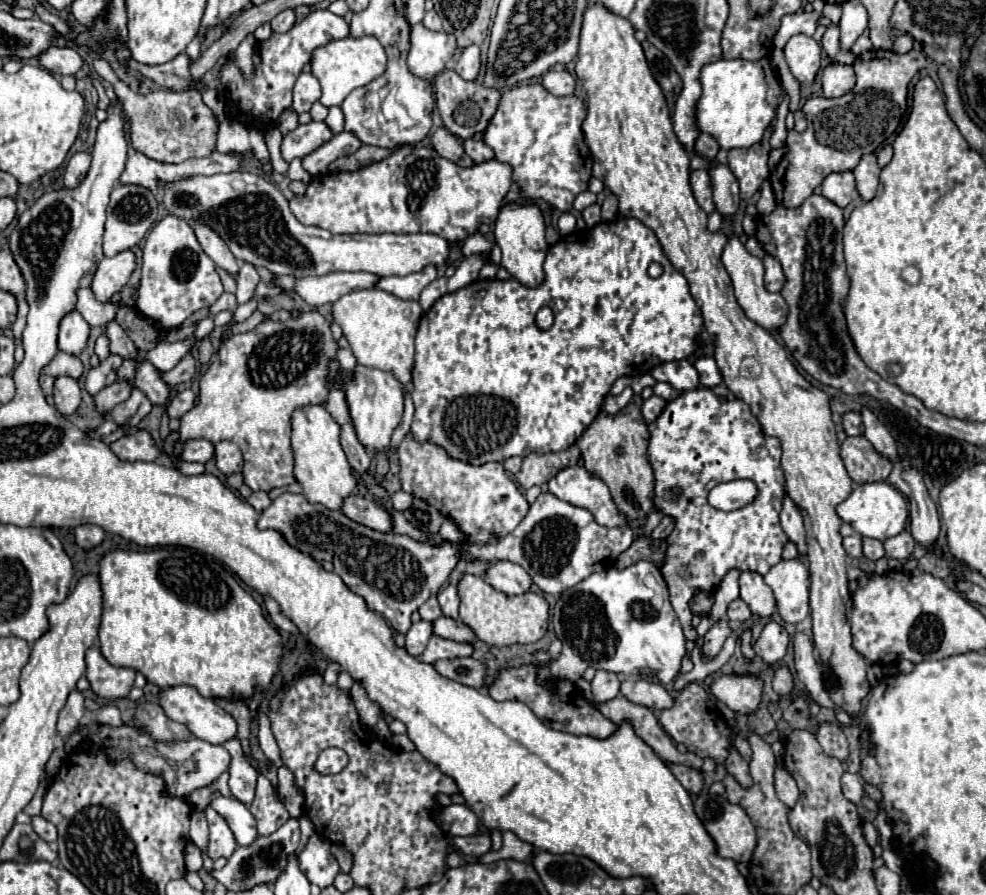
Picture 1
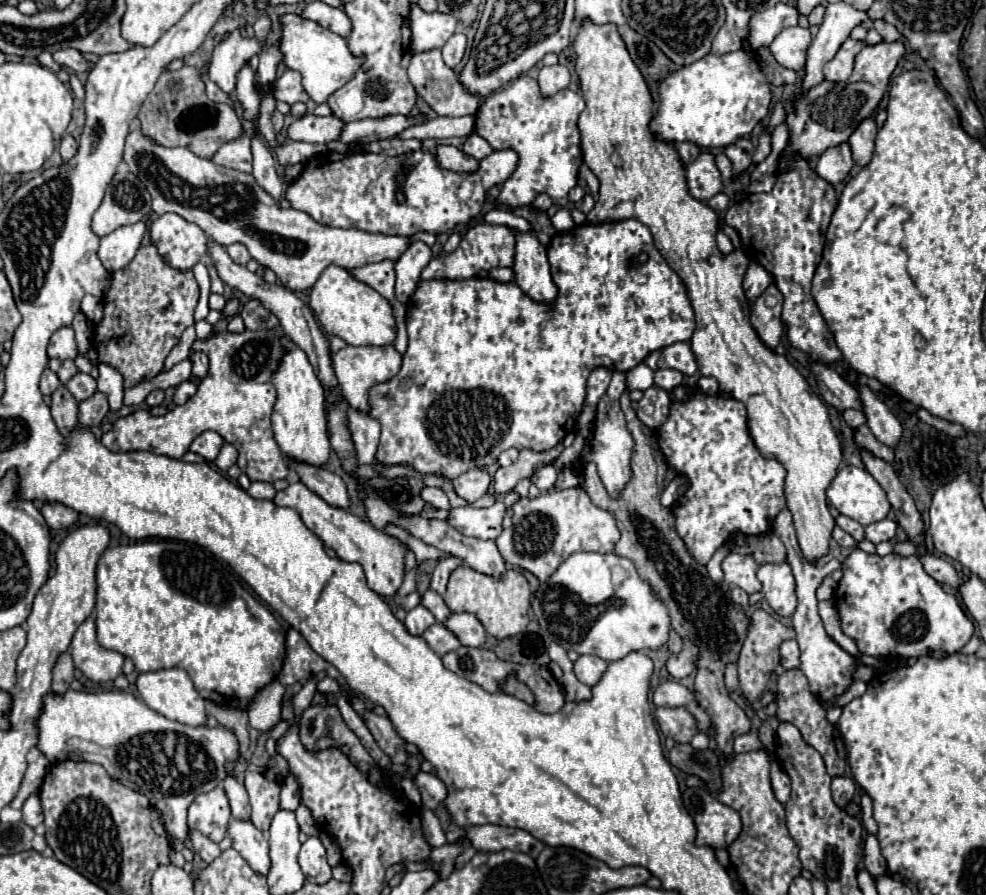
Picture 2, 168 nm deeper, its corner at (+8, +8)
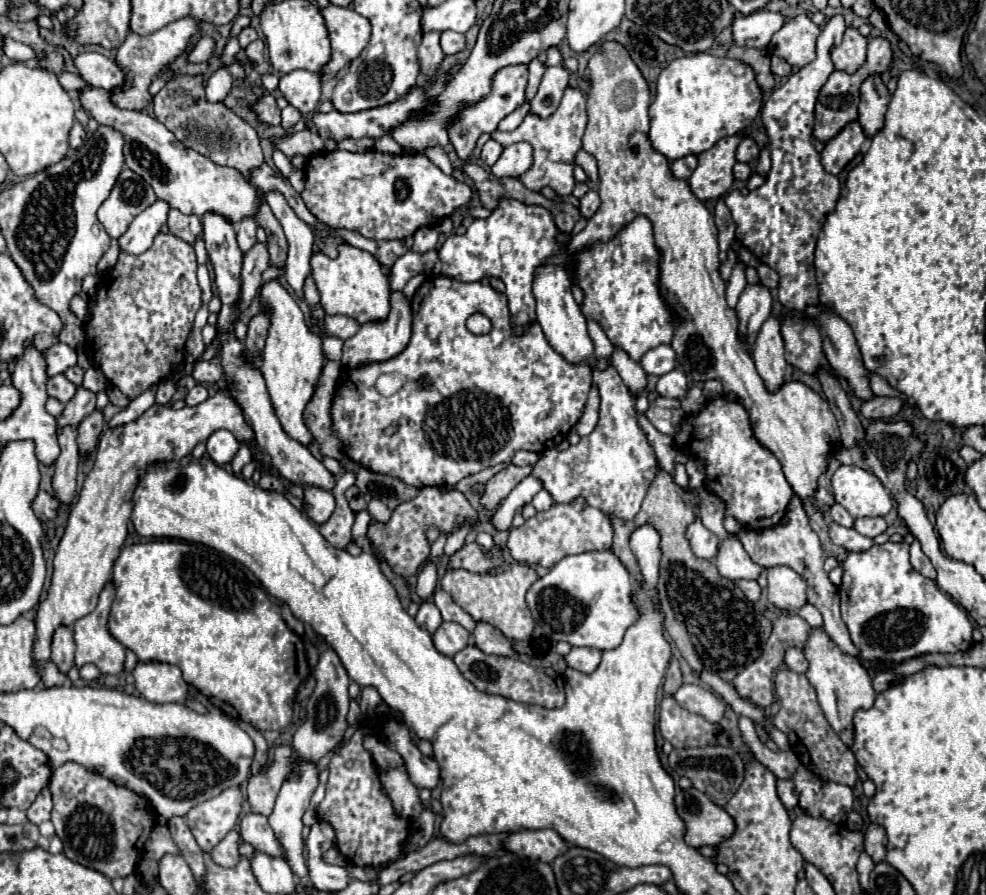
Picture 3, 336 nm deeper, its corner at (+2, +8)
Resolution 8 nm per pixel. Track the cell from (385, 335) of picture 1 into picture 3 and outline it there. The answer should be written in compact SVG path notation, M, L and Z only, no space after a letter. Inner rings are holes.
M340 246L338 258L330 260L324 254L314 254L310 258L312 276L316 280L318 292L322 296L322 308L328 316L348 316L354 318L358 324L366 324L372 320L386 320L390 312L390 288L388 278L384 276L378 260L354 246Z

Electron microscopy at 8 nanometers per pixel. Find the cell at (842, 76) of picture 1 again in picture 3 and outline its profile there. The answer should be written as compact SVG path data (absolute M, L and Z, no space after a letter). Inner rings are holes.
M848 28L844 34L844 42L832 50L834 68L848 74L860 70L866 60L866 42L868 40L856 28Z

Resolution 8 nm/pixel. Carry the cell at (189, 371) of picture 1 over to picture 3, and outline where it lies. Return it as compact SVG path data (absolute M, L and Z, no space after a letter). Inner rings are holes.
M158 234L144 254L120 254L116 266L100 280L100 290L90 298L90 320L84 324L88 352L94 366L130 400L158 384L184 362L184 342L192 330L194 314L202 304L196 268L198 262L190 244L172 234Z

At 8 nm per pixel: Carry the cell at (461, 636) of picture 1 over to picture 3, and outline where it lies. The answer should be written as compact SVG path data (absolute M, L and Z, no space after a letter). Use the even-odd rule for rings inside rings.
M478 622L476 628L472 630L472 640L474 644L486 652L486 654L502 654L502 656L516 656L512 650L510 640L494 626L488 622Z

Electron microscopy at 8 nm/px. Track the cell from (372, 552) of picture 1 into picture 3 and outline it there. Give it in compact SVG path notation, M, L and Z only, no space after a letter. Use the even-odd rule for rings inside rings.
M304 486L304 514L316 524L326 524L334 512L334 496L316 486Z

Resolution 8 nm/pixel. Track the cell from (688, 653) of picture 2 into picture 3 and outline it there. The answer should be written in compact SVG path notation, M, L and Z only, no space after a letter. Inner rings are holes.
M674 658L668 666L668 672L666 672L666 680L664 680L664 696L672 696L678 688L682 686L682 670L680 670L680 664L678 660Z

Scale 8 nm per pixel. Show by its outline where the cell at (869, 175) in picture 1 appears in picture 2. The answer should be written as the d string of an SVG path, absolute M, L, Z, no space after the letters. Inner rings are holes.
M866 118L858 124L858 128L854 130L854 134L850 136L850 146L852 146L852 154L854 154L854 162L864 166L870 162L870 156L874 152L874 138L876 138L878 126L874 118Z

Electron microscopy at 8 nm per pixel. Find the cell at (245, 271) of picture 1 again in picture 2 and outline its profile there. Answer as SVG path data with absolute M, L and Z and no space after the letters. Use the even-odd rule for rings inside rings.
M230 244L228 248L226 248L226 252L228 252L228 256L236 262L236 264L242 264L242 266L246 266L248 264L248 260L252 258L250 254L248 254L248 250L246 250L246 246L244 244Z

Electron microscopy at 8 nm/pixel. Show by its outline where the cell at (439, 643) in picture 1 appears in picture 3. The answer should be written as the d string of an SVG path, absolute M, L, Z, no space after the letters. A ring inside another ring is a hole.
M442 622L440 628L432 634L436 650L444 656L454 656L456 652L460 652L468 644L468 638L470 632L456 622Z

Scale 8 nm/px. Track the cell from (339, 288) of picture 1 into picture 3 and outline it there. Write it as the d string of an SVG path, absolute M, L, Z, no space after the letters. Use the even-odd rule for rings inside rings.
M408 250L408 252L406 252L404 256L400 256L400 258L392 264L392 268L390 268L390 276L388 276L390 290L392 290L392 292L400 292L400 290L406 286L406 282L408 282L412 276L420 274L420 272L430 274L430 272L432 272L432 266L434 266L434 262L436 262L436 258L438 258L438 252L436 252L436 250L434 250L434 252L428 252L428 254L416 254L416 252Z

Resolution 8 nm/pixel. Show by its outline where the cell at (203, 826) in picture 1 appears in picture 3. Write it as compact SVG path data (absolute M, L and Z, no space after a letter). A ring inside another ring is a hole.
M232 830L218 846L212 848L212 852L210 852L212 860L216 864L220 864L220 866L226 866L226 868L234 866L238 862L238 858L240 858L240 854L238 854L238 838L240 838L240 834L236 830Z

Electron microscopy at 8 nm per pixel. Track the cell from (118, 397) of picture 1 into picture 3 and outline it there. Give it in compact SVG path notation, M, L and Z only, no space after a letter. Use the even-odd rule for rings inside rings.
M94 410L78 426L78 448L80 448L80 452L84 452L84 454L92 452L102 430L104 430L104 414L102 414L102 410Z

